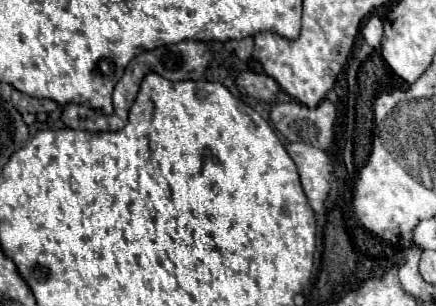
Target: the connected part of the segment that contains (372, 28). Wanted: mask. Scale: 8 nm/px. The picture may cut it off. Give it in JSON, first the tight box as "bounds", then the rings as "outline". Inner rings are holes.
{"bounds":[361,16,383,50],"outline":[[[371,16],[367,20],[367,24],[363,26],[361,34],[363,34],[365,42],[377,50],[379,48],[379,42],[381,42],[381,36],[383,36],[383,24],[381,24],[381,20],[377,16]]]}

